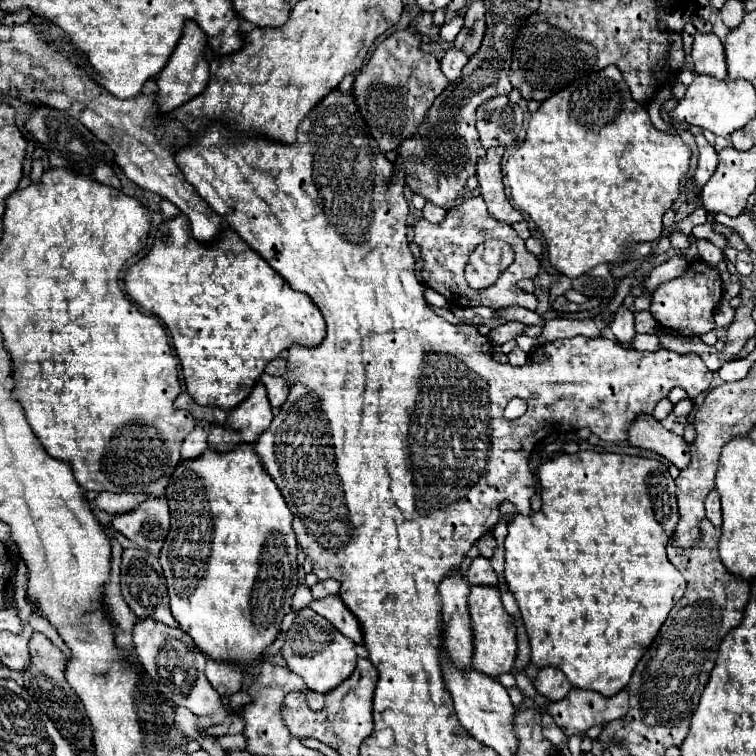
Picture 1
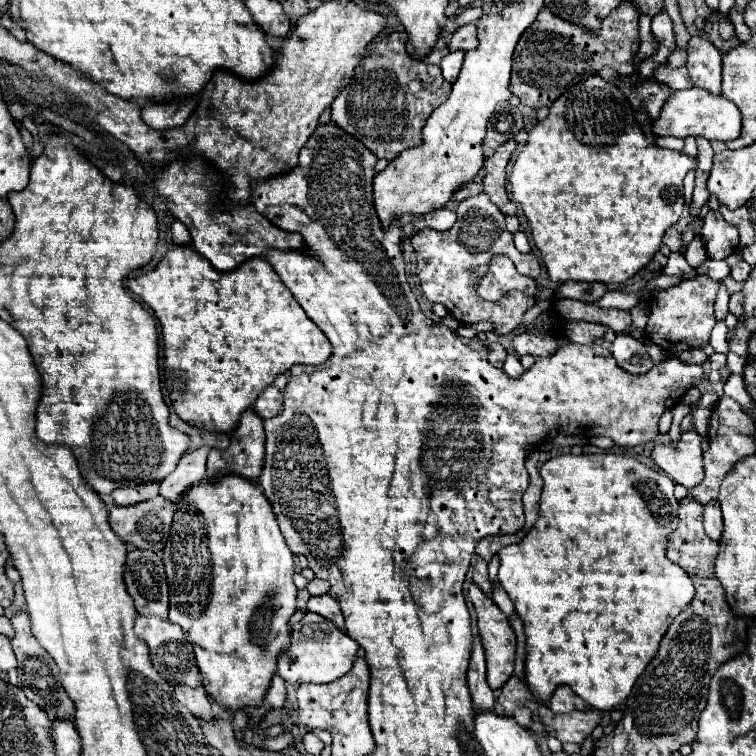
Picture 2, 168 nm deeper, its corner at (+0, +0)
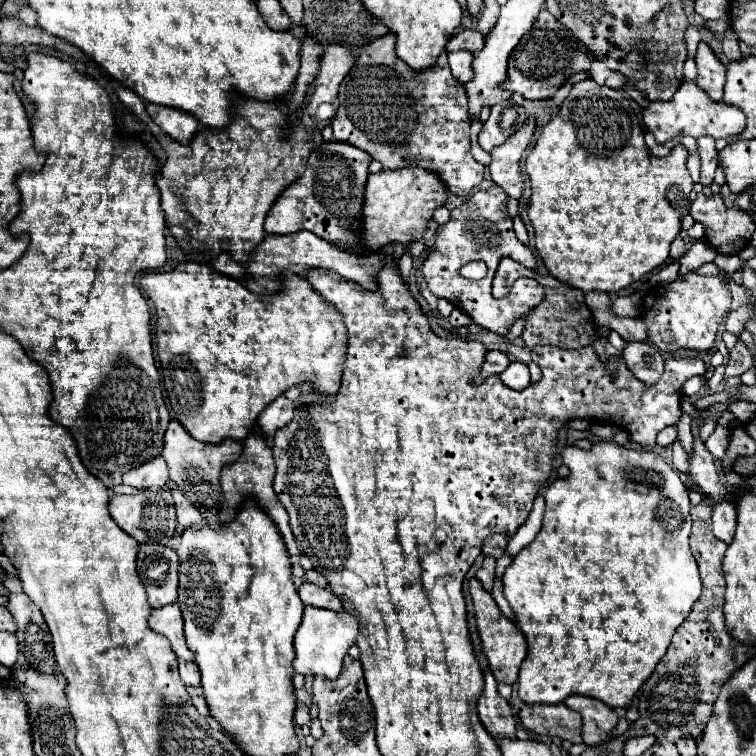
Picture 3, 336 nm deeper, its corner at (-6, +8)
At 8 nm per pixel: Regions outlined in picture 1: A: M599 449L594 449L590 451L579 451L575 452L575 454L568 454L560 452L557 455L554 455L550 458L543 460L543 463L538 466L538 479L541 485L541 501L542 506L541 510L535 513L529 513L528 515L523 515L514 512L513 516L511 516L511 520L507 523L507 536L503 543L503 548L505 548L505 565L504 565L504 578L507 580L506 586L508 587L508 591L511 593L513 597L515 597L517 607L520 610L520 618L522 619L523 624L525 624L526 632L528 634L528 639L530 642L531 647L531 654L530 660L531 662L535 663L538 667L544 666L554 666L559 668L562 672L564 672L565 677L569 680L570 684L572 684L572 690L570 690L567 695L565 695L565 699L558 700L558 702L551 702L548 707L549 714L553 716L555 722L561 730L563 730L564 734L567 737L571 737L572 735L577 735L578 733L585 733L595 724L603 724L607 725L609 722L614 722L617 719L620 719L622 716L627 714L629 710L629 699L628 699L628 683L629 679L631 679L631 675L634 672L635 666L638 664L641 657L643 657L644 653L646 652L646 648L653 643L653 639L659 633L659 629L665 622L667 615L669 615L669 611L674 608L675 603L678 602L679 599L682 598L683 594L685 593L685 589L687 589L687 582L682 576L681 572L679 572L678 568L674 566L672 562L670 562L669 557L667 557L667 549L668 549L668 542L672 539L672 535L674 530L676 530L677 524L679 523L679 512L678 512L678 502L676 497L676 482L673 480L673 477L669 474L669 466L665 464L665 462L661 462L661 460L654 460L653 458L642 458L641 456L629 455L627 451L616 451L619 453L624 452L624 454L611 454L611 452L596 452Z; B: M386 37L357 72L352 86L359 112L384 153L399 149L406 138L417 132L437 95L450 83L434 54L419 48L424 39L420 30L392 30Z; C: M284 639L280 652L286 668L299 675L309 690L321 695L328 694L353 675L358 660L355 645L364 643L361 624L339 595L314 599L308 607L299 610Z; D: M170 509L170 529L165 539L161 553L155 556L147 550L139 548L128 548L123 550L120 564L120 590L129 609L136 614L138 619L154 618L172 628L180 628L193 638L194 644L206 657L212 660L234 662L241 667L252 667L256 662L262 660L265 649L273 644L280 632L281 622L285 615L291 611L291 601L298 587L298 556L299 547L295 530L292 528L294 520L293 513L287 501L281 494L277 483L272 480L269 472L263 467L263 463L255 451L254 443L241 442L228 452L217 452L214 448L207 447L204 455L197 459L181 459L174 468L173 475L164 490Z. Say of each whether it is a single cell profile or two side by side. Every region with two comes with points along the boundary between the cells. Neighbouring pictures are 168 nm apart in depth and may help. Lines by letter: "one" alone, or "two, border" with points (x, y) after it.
A: two, border (572, 687), (593, 689), (607, 696), (612, 695), (623, 687), (626, 688)
B: one
C: two, border (308, 607), (328, 619), (346, 637), (356, 643)
D: two, border (158, 556), (157, 559), (166, 583), (170, 612), (180, 627)

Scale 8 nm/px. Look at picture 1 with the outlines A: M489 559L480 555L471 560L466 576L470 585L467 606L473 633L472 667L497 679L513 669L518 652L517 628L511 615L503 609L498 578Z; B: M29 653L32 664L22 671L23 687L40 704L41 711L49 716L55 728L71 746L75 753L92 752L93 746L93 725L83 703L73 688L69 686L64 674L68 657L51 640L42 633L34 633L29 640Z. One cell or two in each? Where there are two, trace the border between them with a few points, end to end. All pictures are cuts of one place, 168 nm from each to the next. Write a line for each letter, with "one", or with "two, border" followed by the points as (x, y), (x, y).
A: two, border (470, 586), (476, 584), (497, 586)
B: one

